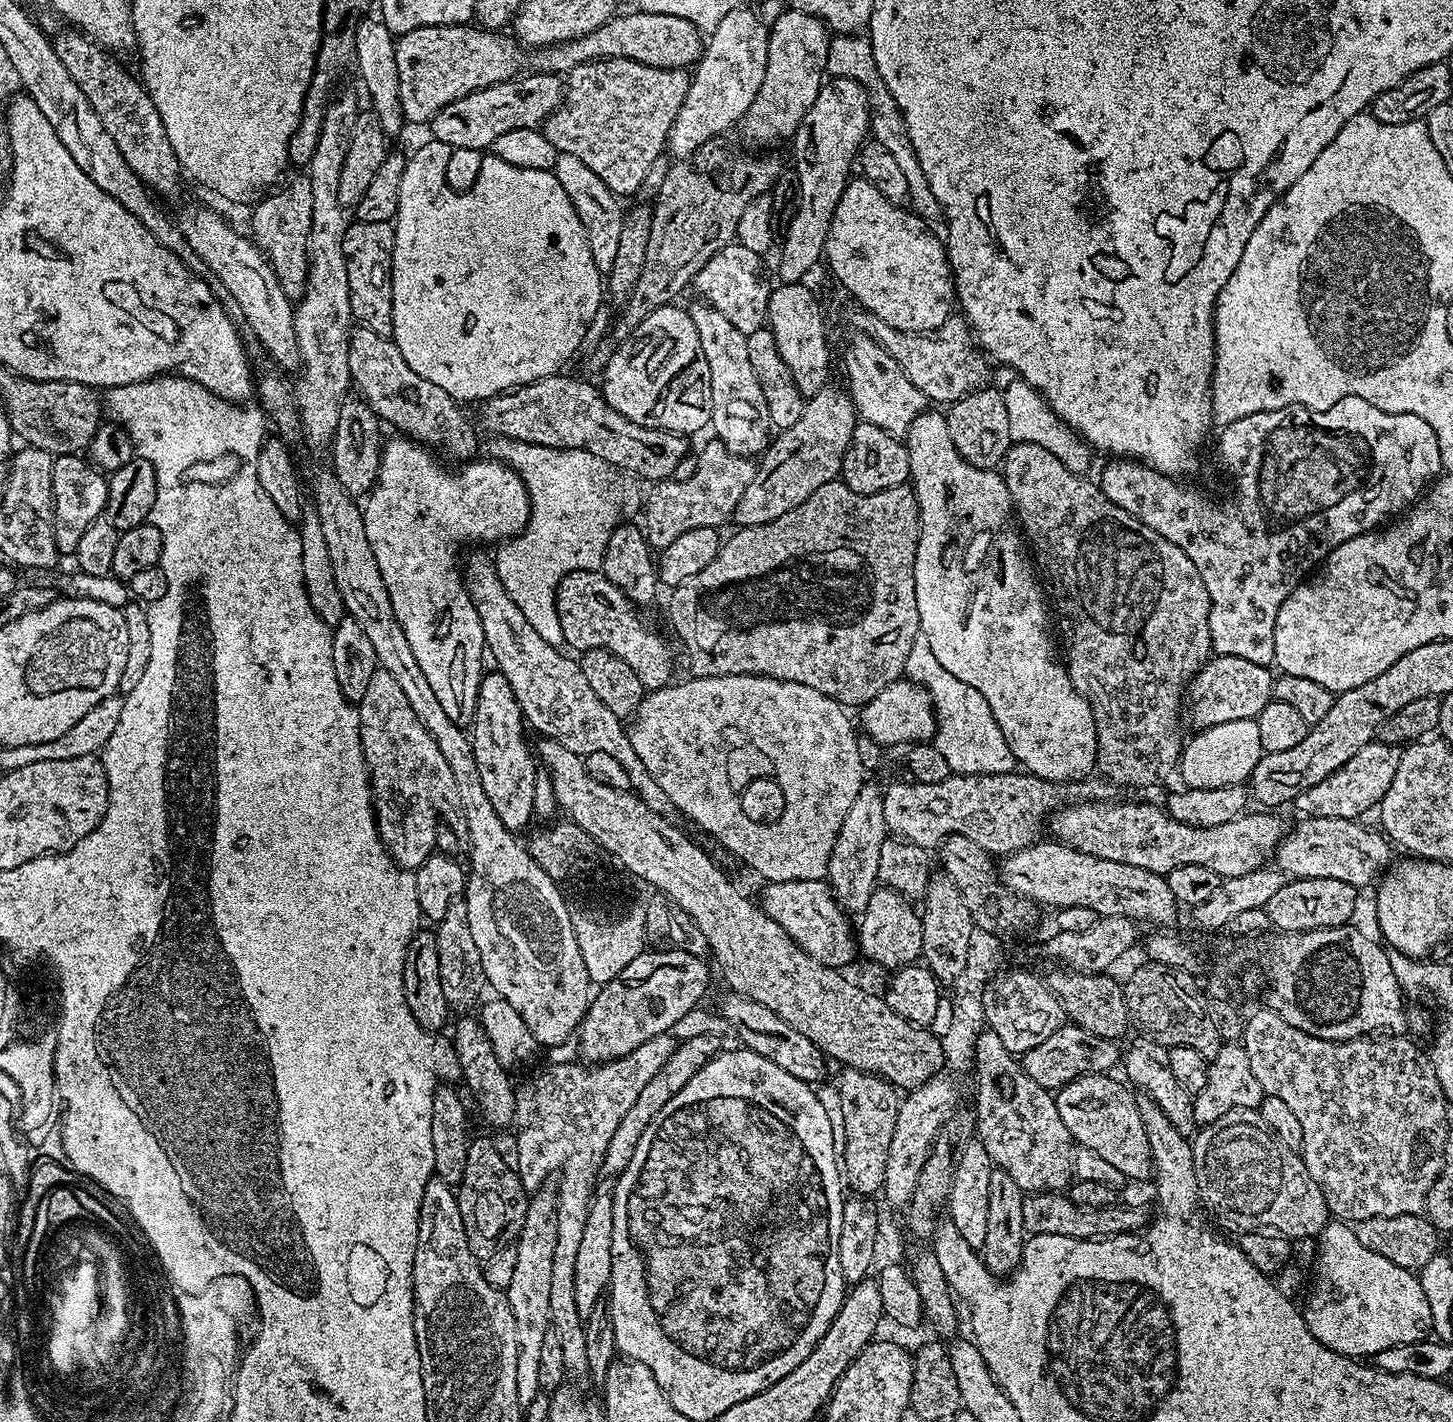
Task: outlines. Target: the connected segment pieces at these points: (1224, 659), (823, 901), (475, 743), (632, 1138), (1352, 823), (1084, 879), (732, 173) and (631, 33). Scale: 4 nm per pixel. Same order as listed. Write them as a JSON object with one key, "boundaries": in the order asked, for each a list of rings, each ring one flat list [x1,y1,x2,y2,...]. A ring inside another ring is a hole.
{"boundaries":[[[1213,655,1209,659,1208,663,1203,664,1200,671,1196,673,1192,678,1191,684,1186,688,1186,716,1192,719,1193,729,1199,730,1201,728,1209,728,1210,726,1218,726,1222,722,1234,722,1235,720,1255,720,1259,716,1260,711,1267,706,1267,704,1273,700,1272,695,1272,682,1274,679,1273,673,1268,673,1269,669,1265,665,1258,662,1246,662,1246,658,1234,658,1233,656,1217,656]],[[791,880,768,882,763,885,758,903,802,951,812,960,831,968,847,969,847,964,858,956,858,940,854,928,848,925,849,917,836,902,831,887,824,880]],[[498,670,485,671,480,677,476,713,470,725,474,762,478,762,478,778,486,798,490,800,490,806,494,808,494,814,502,818,502,826,515,833,534,820,532,807,538,760,530,744,528,748,524,728,526,721,514,698,514,690,510,690,510,682,506,682]],[[696,1032,693,1036,688,1036,685,1040,681,1039,677,1043,674,1054,670,1054,670,1058,666,1058,666,1064,662,1066,662,1070,658,1070,658,1074,654,1074,654,1078,650,1078,650,1082,646,1082,646,1087,643,1088,642,1094,638,1094,634,1106,630,1106,630,1110,626,1110,626,1114,622,1117,622,1122,618,1122,618,1130,614,1130,614,1138,610,1138,610,1146,606,1146,602,1167,604,1176,616,1178,626,1170,626,1166,630,1162,630,1158,634,1158,634,1150,638,1146,646,1126,650,1126,654,1114,658,1114,658,1110,662,1110,662,1106,666,1106,666,1102,670,1102,670,1098,674,1098,674,1094,678,1094,678,1090,682,1090,682,1086,686,1086,686,1082,690,1082,690,1078,694,1078,696,1071,706,1062,714,1059,721,1050,722,1044,712,1032]],[[1314,816,1301,821,1293,832,1291,829,1285,835,1274,853,1275,867,1289,877,1298,880,1338,878,1342,882,1350,882,1357,890,1364,890,1372,879,1377,879,1381,870,1389,867,1393,859,1393,845,1379,831,1371,832,1356,820]],[[1052,838,1046,840,1003,857,998,871,1000,879,1004,881,1007,888,1041,905,1053,904,1053,909,1056,910,1082,906,1096,911,1099,917,1124,916,1133,922,1148,919,1150,923,1156,924,1152,926,1172,926,1175,922,1178,905,1165,877,1154,874,1150,870,1142,870,1142,866,1126,866,1126,862,1110,862,1094,854,1082,854,1082,850,1074,850,1068,844,1059,843]],[[709,142,698,146,694,154,684,160,676,160,668,169,662,188,654,196,652,204,642,274,638,274,638,282,634,290,630,290,630,298,619,309,602,342,594,350,583,353,585,377,599,377,610,362,617,344,630,338,630,334,634,334,640,323,654,314,654,310,673,303,677,299,675,296,695,281,704,263,718,250,735,241,742,210,746,210,746,205,754,202,754,198,771,193,783,177,780,175,784,172,784,160,780,156,772,156,776,154,739,156,718,145]],[[633,10,629,16,617,14,598,30,586,34,582,38,567,40,549,47,547,50,536,50,531,53,532,72,551,72,567,74,578,66,591,60,613,60,623,56,625,60,633,60,651,68,683,68,691,69,700,59,702,36,684,14,654,14]]]}

